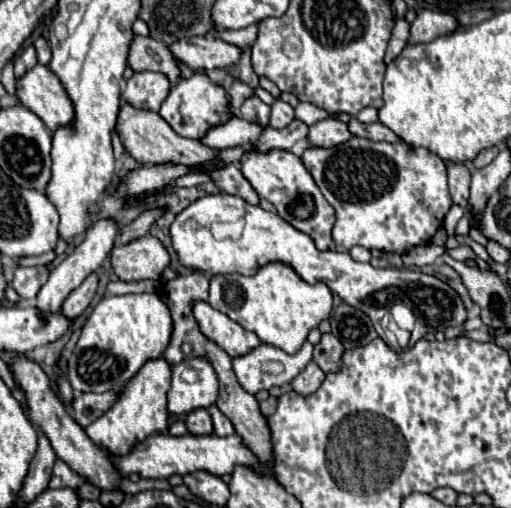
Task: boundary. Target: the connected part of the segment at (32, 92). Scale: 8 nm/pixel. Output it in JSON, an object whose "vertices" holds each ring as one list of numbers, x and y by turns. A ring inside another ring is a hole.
{"vertices":[[41,63,17,79,17,97,47,125,49,131,67,127,71,115,75,115,75,107,71,107,71,99,67,99,67,91,63,91,59,77]]}

